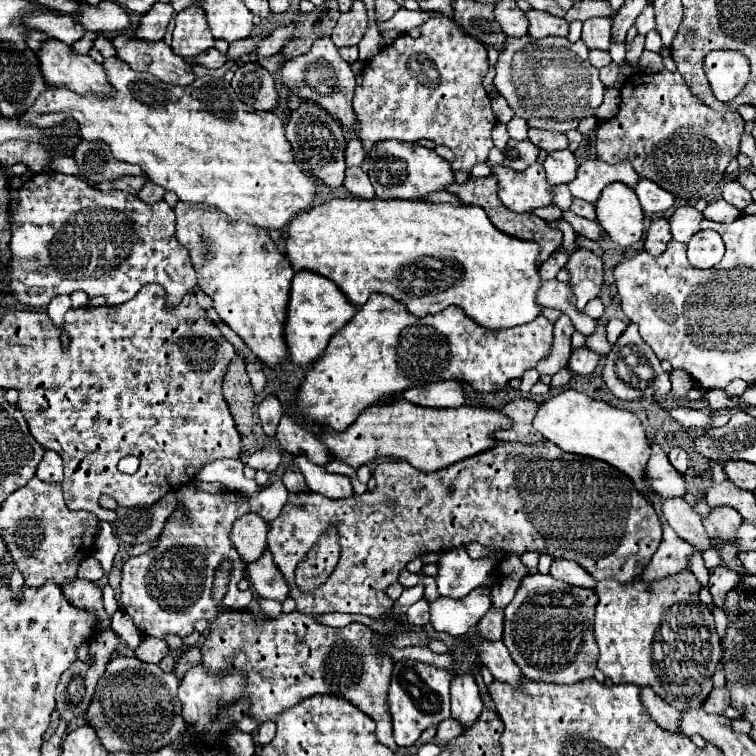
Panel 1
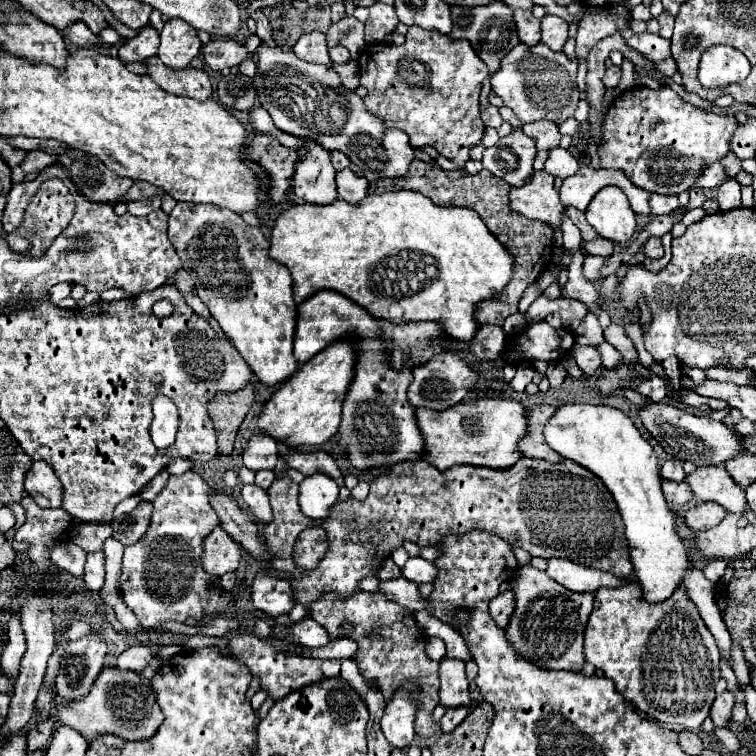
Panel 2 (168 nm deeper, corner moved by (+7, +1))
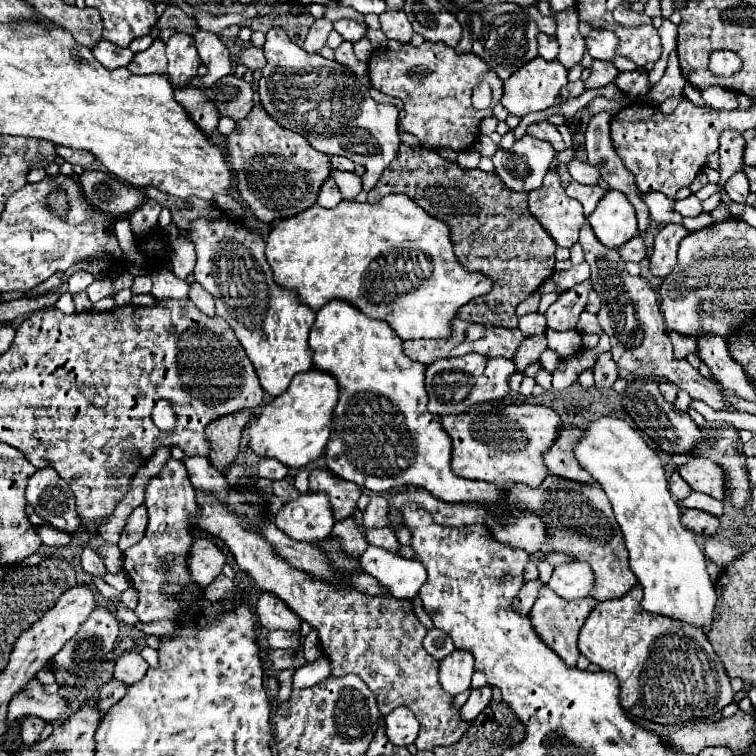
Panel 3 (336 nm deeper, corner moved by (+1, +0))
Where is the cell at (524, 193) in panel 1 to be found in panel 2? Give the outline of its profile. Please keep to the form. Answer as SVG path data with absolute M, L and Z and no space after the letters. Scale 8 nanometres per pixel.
M545 170L533 174L533 180L521 188L511 188L511 210L525 218L539 220L551 228L561 228L565 204L559 200L559 192L553 186L553 176Z

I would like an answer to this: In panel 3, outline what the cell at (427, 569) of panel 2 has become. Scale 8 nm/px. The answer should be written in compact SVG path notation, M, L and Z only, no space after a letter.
M369 545L361 555L361 569L387 585L397 599L413 599L427 581L427 569L421 561L403 559L375 545Z

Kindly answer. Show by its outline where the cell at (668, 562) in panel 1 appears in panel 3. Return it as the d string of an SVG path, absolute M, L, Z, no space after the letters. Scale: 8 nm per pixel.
M569 561L553 569L553 575L547 585L563 599L581 599L589 597L589 593L593 591L595 575L587 563Z

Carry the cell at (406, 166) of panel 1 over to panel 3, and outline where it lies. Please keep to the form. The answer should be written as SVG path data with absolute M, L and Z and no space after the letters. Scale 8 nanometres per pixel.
M269 29L267 31L267 41L265 41L265 67L261 69L261 79L259 79L259 97L263 109L285 129L301 133L317 151L333 157L333 155L343 155L349 157L355 165L365 167L363 175L363 189L369 191L373 185L379 181L381 173L393 163L399 155L399 131L397 131L397 121L399 121L399 111L395 105L385 105L377 103L369 97L369 89L357 81L355 73L351 69L345 69L337 61L329 61L321 55L309 55L305 53L299 45L295 45L283 29Z

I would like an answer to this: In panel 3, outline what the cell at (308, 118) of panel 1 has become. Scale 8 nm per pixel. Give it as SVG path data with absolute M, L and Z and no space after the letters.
M329 177L321 185L321 191L319 191L319 197L317 197L317 205L329 209L329 207L335 207L337 203L341 203L341 193L339 193L335 181Z

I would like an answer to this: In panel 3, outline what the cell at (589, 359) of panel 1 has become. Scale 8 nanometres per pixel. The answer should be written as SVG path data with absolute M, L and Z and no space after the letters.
M609 351L599 353L599 357L597 357L595 365L593 365L593 373L595 373L595 385L597 387L613 387L619 373L617 373L617 365L615 365Z

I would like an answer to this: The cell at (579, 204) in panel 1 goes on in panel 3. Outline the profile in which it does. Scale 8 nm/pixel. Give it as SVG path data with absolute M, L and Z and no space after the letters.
M583 225L579 231L579 243L585 251L585 261L591 265L591 279L595 291L601 295L601 311L597 315L603 331L611 337L611 353L619 367L619 375L625 377L625 371L643 377L643 375L663 375L683 391L687 391L693 399L701 399L713 409L733 411L735 407L723 397L719 385L707 377L703 377L697 369L693 369L685 359L677 361L673 357L671 341L663 323L663 315L659 311L659 299L655 289L643 277L631 277L625 273L625 261L615 253L615 249L605 247L593 233L589 225Z

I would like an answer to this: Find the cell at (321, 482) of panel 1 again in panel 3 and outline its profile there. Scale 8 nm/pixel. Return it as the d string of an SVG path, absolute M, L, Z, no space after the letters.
M309 491L305 495L299 495L275 515L275 523L285 535L297 541L321 541L331 533L335 525L329 495L321 491Z

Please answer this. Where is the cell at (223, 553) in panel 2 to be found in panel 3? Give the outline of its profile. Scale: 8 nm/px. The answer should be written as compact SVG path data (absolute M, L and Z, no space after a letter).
M199 537L193 543L189 571L193 573L193 581L197 581L201 587L207 587L211 581L215 581L215 577L221 575L225 563L225 553L213 541Z

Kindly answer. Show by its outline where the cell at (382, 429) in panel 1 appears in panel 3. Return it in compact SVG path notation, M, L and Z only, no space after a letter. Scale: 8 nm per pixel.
M481 403L469 413L441 416L440 421L451 437L451 469L459 477L481 479L497 485L539 485L549 475L541 461L541 453L545 453L545 449L553 443L553 437L561 427L559 415L549 407L527 403Z

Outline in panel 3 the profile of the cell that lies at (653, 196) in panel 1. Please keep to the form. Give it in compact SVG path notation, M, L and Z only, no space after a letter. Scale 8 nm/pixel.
M691 195L687 199L677 199L675 201L675 211L681 213L683 217L695 217L695 215L701 213L701 201L695 195Z

